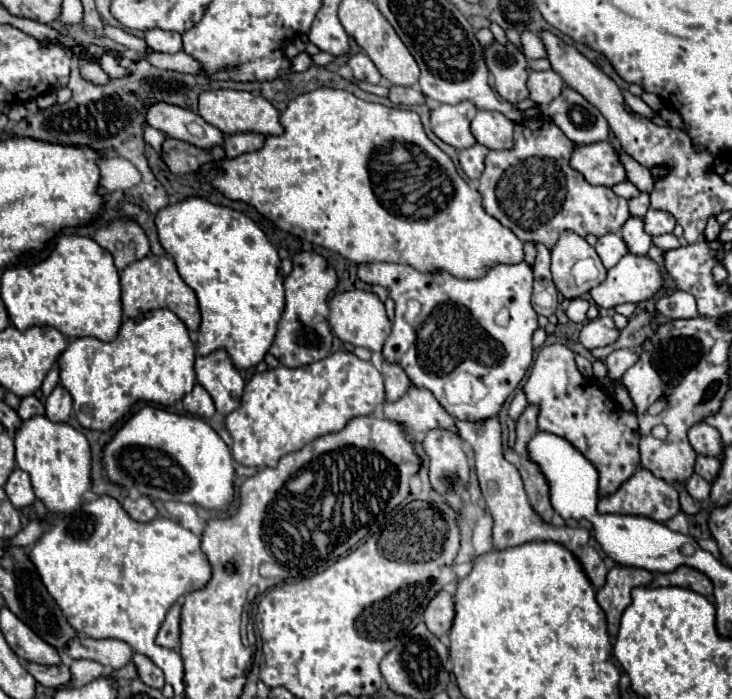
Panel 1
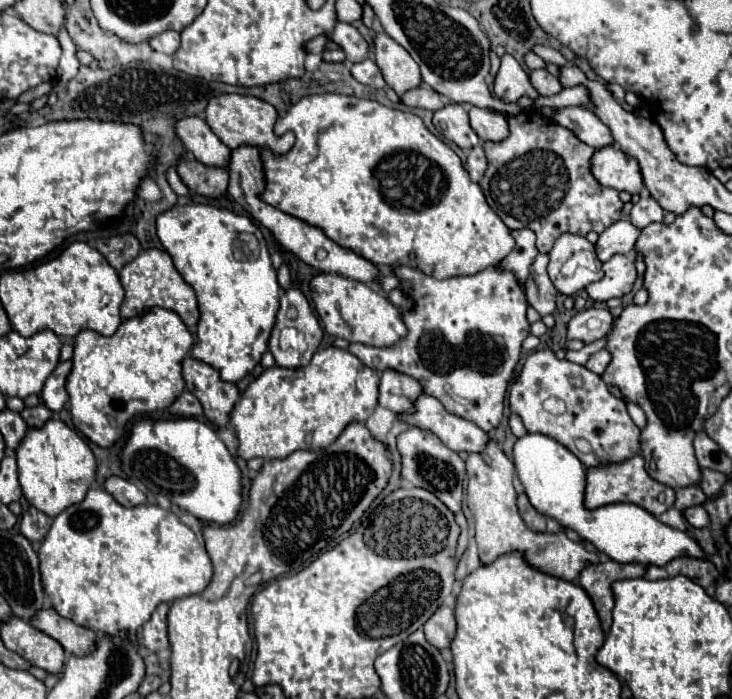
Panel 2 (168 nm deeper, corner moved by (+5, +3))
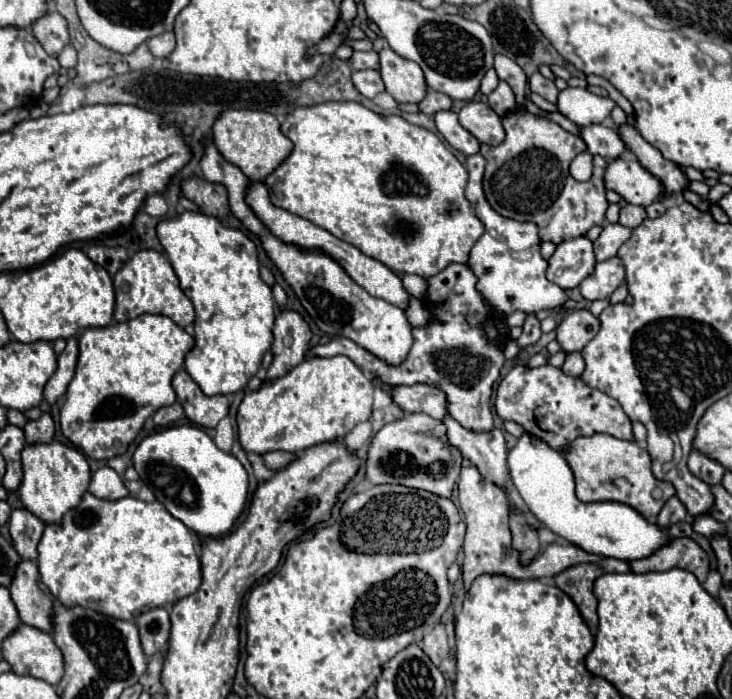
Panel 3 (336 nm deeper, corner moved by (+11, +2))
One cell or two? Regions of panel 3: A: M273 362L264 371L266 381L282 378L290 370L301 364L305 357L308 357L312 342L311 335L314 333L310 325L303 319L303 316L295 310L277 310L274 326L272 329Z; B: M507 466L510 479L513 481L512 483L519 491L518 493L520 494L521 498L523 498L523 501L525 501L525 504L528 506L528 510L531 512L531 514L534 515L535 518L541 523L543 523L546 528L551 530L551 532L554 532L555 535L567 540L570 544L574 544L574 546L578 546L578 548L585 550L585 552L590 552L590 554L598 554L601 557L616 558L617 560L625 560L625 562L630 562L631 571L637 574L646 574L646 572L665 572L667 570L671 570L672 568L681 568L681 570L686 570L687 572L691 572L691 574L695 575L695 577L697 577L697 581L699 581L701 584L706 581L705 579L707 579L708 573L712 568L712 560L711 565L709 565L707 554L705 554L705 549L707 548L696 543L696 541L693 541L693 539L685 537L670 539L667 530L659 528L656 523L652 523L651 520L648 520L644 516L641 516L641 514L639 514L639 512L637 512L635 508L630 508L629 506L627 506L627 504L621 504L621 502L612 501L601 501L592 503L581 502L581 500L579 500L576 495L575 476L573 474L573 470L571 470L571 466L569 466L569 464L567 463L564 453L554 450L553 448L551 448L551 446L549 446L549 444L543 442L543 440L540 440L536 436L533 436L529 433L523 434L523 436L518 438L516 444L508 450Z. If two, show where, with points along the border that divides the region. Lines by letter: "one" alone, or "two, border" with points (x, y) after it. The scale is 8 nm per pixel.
A: one
B: two, border (670, 539), (647, 557), (630, 562)

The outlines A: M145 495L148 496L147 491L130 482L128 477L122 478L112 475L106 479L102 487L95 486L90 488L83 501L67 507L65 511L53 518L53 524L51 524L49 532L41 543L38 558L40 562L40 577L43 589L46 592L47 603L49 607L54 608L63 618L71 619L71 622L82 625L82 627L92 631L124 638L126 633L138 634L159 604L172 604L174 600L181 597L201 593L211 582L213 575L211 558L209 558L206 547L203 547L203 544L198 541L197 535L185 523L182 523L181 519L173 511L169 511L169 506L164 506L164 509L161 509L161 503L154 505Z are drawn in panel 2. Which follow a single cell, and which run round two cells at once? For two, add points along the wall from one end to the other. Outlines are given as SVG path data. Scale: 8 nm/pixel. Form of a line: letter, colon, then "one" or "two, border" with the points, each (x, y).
A: two, border (100, 487), (104, 488), (124, 506), (149, 502)

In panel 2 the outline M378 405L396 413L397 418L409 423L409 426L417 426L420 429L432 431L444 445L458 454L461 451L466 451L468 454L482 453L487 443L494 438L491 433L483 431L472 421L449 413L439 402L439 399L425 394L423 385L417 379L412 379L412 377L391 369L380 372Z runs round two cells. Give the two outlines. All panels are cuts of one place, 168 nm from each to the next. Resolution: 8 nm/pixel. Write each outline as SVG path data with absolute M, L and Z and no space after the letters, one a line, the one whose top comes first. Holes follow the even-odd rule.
M391 369L380 372L378 405L386 407L396 416L415 412L416 400L424 392L424 387L407 375Z
M425 392L416 400L415 409L411 414L399 414L397 418L409 423L409 426L432 431L444 445L458 454L461 451L482 453L487 443L494 438L472 421L449 413L439 399Z

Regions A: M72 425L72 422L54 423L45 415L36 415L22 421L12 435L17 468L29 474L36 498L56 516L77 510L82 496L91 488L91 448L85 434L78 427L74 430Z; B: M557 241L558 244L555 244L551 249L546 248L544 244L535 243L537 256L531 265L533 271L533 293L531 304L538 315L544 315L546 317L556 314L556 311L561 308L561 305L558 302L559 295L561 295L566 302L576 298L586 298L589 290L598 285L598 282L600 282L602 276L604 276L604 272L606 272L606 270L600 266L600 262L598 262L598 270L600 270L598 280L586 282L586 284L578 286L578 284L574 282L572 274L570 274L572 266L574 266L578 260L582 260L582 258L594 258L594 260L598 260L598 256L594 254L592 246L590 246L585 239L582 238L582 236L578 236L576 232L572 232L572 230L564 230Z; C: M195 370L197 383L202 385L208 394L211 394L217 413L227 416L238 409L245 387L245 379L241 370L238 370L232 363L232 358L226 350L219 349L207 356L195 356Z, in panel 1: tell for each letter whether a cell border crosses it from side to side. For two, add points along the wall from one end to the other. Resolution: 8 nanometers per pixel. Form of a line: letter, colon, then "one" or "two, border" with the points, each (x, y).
A: one
B: two, border (551, 249), (550, 276), (559, 294)
C: one

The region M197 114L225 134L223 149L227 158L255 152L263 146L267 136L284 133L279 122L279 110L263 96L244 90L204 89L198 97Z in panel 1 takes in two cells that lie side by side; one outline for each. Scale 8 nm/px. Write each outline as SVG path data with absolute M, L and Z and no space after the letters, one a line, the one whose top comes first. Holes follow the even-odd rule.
M204 89L198 97L197 114L202 116L208 124L218 128L222 134L257 132L267 137L284 133L279 122L279 110L276 110L273 104L263 96L244 90Z
M233 132L223 137L225 157L235 158L245 152L255 152L265 142L266 136L257 132Z

